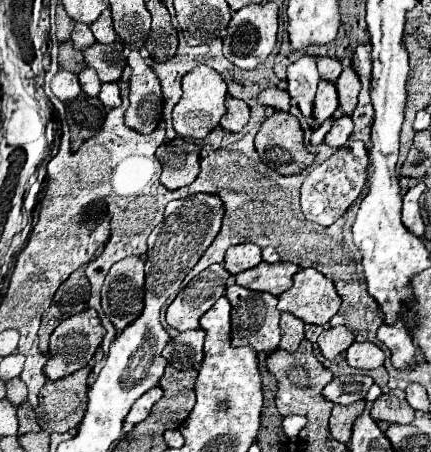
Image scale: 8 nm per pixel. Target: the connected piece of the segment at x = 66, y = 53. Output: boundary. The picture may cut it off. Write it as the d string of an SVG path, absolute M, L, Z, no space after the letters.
M63 42L63 44L59 44L59 66L69 72L79 74L87 64L83 62L81 50L75 50L71 42Z

